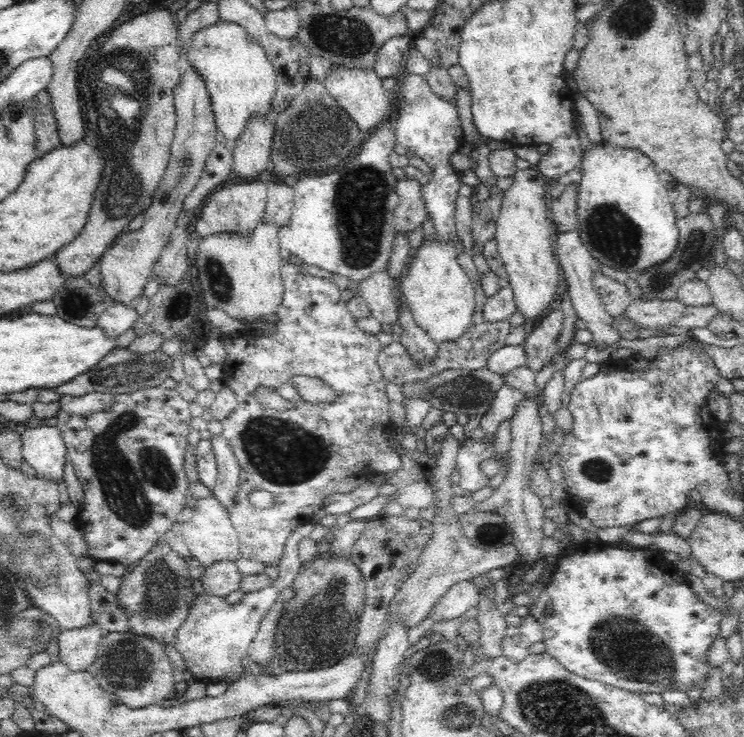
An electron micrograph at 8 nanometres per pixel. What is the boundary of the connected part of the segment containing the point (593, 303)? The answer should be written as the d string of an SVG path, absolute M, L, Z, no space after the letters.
M574 229L568 232L556 233L556 256L562 269L563 282L566 283L569 296L576 311L577 318L587 322L587 329L592 333L593 341L600 344L614 344L620 340L620 331L613 326L612 316L605 311L600 295L593 290L594 272L590 268L593 260L591 253L583 244L579 231Z

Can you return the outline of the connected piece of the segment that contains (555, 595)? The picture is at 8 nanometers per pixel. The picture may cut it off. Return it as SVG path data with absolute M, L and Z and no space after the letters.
M602 544L598 548L578 548L573 553L563 553L555 563L555 569L550 577L550 582L540 597L530 606L530 614L536 618L543 631L543 646L545 652L560 662L569 672L578 674L584 679L602 682L605 685L618 687L632 693L643 694L646 692L661 693L665 690L680 690L686 692L690 686L697 685L703 688L703 683L708 680L714 666L706 661L706 654L712 642L719 637L720 622L723 616L718 610L703 602L692 590L685 575L680 569L667 561L660 550L653 548L620 548L617 544Z

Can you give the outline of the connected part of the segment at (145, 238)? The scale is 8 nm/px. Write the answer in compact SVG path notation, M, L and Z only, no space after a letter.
M191 66L180 76L180 82L174 88L174 105L177 124L171 145L171 156L164 177L152 196L152 204L143 212L138 229L126 229L120 233L119 237L107 246L105 254L102 254L98 262L104 292L112 298L113 302L126 306L130 305L134 298L143 294L144 286L152 277L152 268L169 241L178 215L182 212L184 198L200 181L204 166L218 142L218 128L215 124L208 89L202 77Z

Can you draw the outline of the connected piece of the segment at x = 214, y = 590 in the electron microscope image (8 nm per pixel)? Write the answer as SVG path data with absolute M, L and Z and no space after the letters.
M220 560L207 566L200 579L206 594L225 598L240 590L242 578L244 575L238 571L234 561Z

